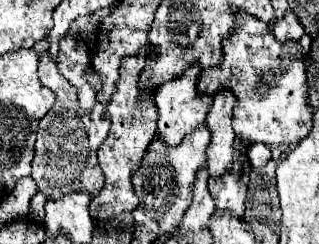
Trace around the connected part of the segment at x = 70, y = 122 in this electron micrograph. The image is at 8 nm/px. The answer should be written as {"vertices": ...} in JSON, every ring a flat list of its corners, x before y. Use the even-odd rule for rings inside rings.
{"vertices":[[47,52,39,56,39,80,45,88,55,92,55,106,45,114,45,118,39,122,37,130,37,142,35,142,35,158,33,158,33,180,37,188,45,196,57,196,85,190,89,194,99,194,103,188,103,172,97,160,97,150,101,142,105,140,109,132,109,114,107,110,95,102,91,110,81,110,77,100,77,90,65,82,65,78,59,76,57,62,51,60]]}

